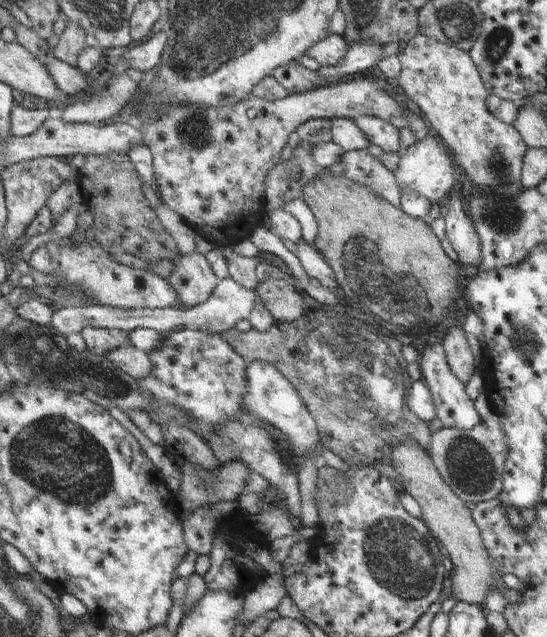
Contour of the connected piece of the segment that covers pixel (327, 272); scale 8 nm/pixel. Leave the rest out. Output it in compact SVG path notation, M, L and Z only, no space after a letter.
M303 239L295 242L296 245L296 256L300 258L302 266L304 266L305 271L316 278L320 284L326 288L332 290L332 288L339 287L338 280L336 280L336 272L328 261L322 256L318 247L314 244L308 244L308 242Z

